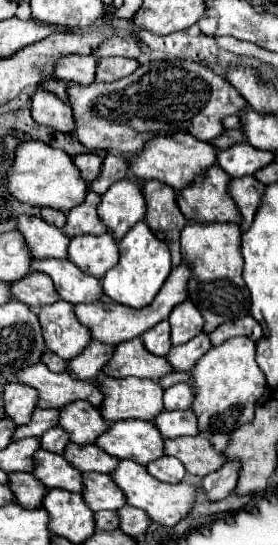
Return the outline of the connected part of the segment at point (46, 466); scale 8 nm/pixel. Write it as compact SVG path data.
M38 450L34 454L34 476L42 480L46 488L62 488L70 492L82 492L82 472L74 470L62 454Z

